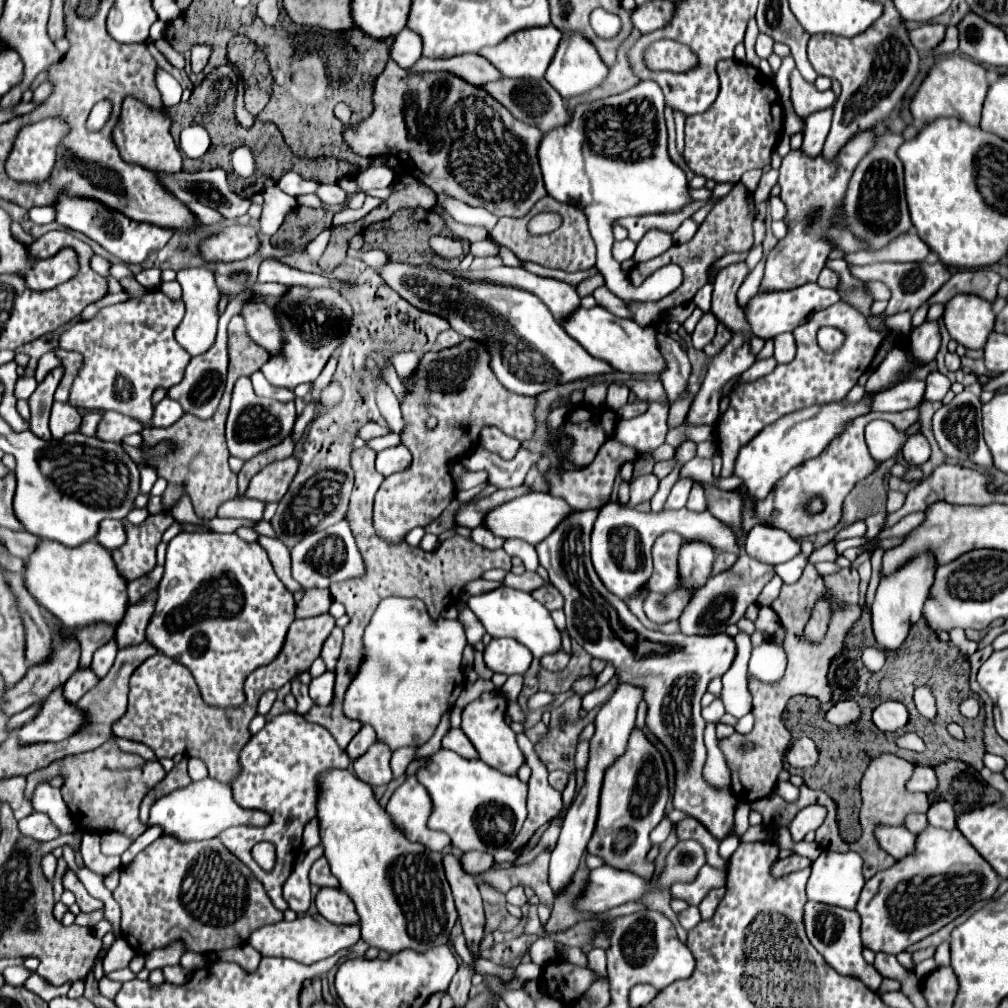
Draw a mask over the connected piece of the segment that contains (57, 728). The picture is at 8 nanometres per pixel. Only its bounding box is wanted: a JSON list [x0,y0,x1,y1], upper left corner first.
[16,688,84,744]

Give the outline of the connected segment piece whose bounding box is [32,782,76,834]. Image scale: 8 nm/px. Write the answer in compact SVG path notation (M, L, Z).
M40 782L38 788L34 788L32 806L36 812L44 812L62 834L72 834L76 830L76 822L72 820L60 790L52 788L48 782Z

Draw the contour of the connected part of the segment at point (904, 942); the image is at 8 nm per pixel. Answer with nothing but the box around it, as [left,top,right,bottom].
[856,828,1000,954]

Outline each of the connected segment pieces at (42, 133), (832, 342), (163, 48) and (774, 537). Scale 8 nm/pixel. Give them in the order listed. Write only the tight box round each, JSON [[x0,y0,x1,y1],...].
[[6,118,68,182],[818,328,844,352],[154,42,184,70],[744,526,800,566]]

